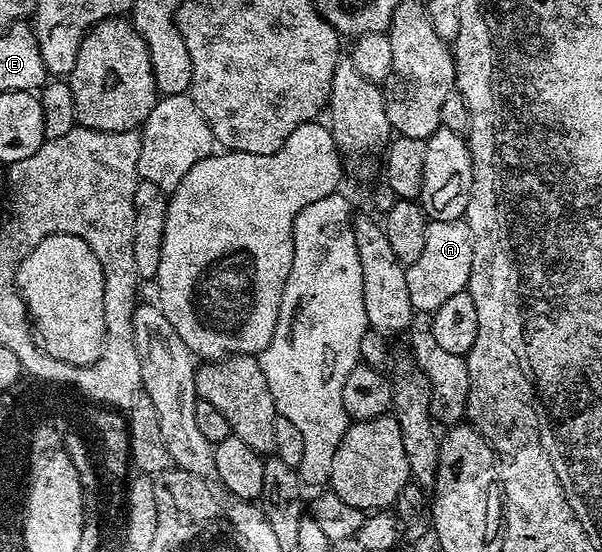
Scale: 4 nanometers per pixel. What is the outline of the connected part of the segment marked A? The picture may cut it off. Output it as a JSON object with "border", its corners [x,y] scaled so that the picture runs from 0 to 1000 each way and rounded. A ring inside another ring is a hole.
{"border":[[[774,399],[716,400],[709,409],[706,455],[699,455],[699,469],[674,482],[684,562],[718,569],[726,556],[733,556],[733,549],[771,529],[784,484],[786,426]]]}

